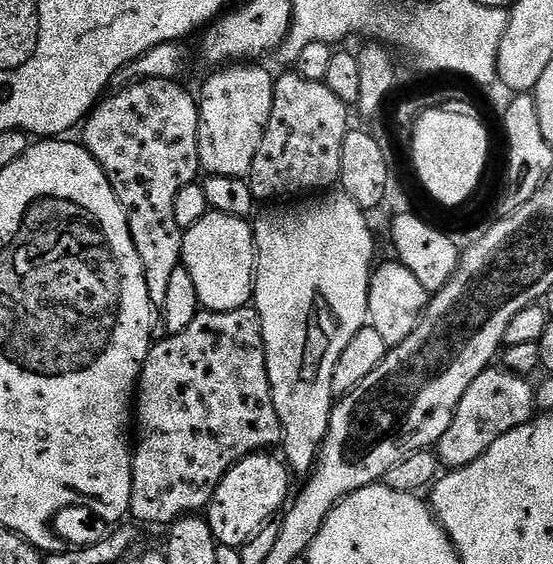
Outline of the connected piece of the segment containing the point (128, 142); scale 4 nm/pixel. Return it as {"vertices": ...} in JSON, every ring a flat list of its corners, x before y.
{"vertices":[[140,80,139,85,123,89,116,97,108,96,100,100,91,110,82,126,81,144,98,163,113,187,117,199,127,216,129,231,133,235,133,247,141,255,141,267,145,271,145,283,149,287,149,299,152,306,161,307,165,303,165,294,173,271,181,268,183,260,183,235,173,215,173,203,186,185,196,184,200,176,199,164,199,106,196,94,182,89,178,80,153,81]]}

